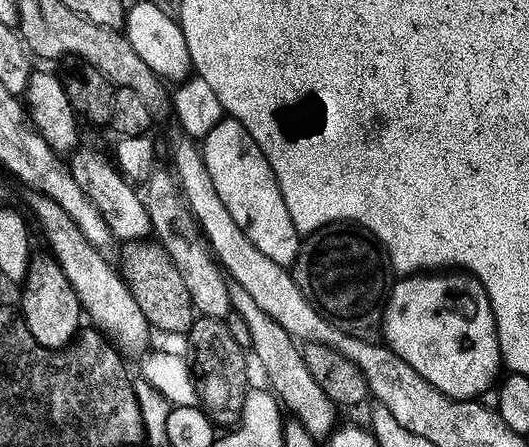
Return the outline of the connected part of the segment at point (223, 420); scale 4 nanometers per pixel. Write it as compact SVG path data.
M197 316L188 329L186 340L188 349L192 352L190 365L194 370L195 392L198 394L199 404L211 414L217 426L235 426L240 420L244 395L250 388L246 350L234 343L226 321L218 317Z

